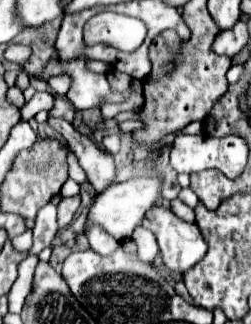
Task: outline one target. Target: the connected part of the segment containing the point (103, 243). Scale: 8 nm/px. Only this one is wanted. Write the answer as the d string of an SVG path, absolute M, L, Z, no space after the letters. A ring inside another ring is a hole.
M90 227L86 231L86 237L88 237L90 247L100 255L112 255L112 251L118 249L118 241L106 235L106 231L102 231L100 227Z

